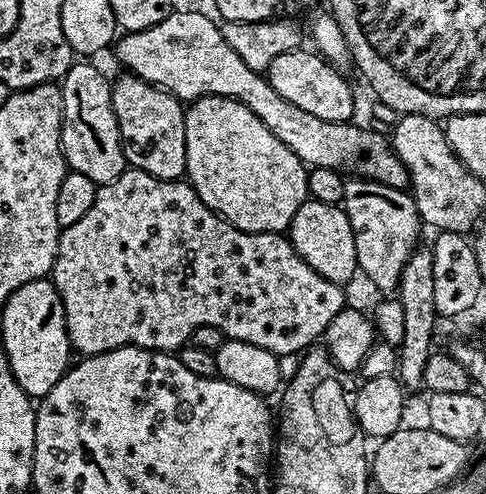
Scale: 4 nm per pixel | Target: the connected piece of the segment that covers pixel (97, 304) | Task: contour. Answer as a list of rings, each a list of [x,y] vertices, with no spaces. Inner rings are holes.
[[[129,167],[124,173],[118,175],[111,183],[100,186],[95,195],[95,203],[79,223],[71,223],[60,230],[57,238],[57,258],[53,264],[51,274],[53,286],[59,291],[63,311],[65,312],[65,326],[69,336],[70,346],[77,349],[81,355],[106,353],[119,347],[134,345],[140,349],[156,349],[158,353],[173,353],[190,344],[193,332],[199,327],[219,327],[230,341],[251,343],[255,347],[263,347],[267,351],[284,355],[284,353],[297,353],[310,348],[316,339],[324,338],[325,329],[339,315],[339,311],[346,308],[346,290],[342,286],[331,283],[331,279],[323,279],[302,257],[295,251],[288,236],[279,233],[244,233],[234,225],[208,209],[199,199],[192,185],[184,180],[158,181],[157,178],[147,175],[147,171]]]

